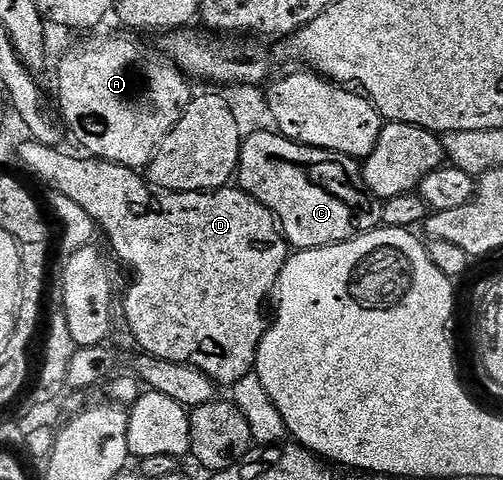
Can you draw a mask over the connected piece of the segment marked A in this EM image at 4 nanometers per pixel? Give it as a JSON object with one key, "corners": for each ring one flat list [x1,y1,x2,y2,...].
{"corners":[[97,35,83,38,86,40,76,44,58,63,58,107,62,110,62,119,66,122,67,129,74,134,75,141,86,150,83,152,89,153,93,158,106,159,110,163,119,163,135,169,149,168,150,163,154,160,154,154,164,141,164,137,168,137,168,133,172,133,172,129,180,121,184,109,190,104,192,98,191,80,183,75,181,69,175,67,171,60,163,57,157,50,155,50,156,52,149,51,144,44,137,43,136,40,129,39,126,35]]}

